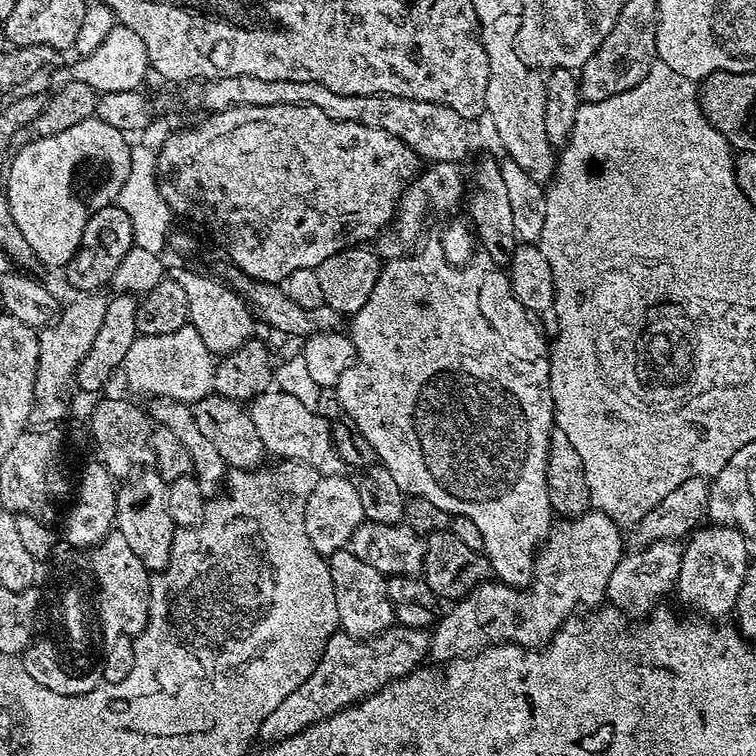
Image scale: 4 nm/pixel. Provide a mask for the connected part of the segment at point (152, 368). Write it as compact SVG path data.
M185 326L168 334L137 335L126 350L122 376L136 392L152 396L169 396L175 400L195 402L213 391L214 355L202 342L202 335L194 327Z

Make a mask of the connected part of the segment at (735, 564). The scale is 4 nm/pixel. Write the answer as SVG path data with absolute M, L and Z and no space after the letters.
M708 522L703 526L697 527L687 537L684 544L681 569L674 587L675 595L680 595L681 602L689 604L693 608L691 611L699 614L701 617L724 618L720 616L729 615L735 606L750 561L748 540L749 537L745 533L741 532L738 528L732 527L731 524L713 524Z

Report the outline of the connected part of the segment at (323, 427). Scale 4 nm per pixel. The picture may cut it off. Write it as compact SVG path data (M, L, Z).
M267 390L251 401L250 411L254 430L262 438L265 453L283 460L297 460L309 464L320 474L336 474L341 471L340 455L332 446L332 425L315 407L303 404L294 394L279 390Z

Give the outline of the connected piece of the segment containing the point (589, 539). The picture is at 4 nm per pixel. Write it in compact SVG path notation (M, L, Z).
M597 510L557 519L535 551L532 580L527 587L521 590L496 578L477 584L435 621L436 633L430 636L431 655L443 662L490 644L543 645L579 609L579 604L596 606L605 599L607 583L626 548L620 528L611 516Z

